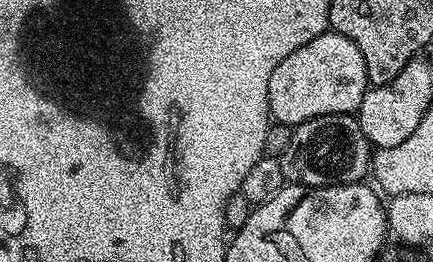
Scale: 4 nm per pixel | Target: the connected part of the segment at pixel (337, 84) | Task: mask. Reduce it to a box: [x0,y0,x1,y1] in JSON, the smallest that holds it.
[269,29,369,125]

